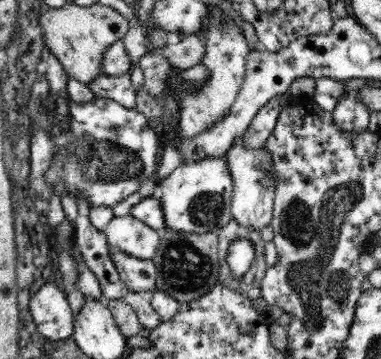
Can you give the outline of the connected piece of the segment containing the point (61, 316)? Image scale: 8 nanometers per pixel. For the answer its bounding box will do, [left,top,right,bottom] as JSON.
[27,281,75,341]

